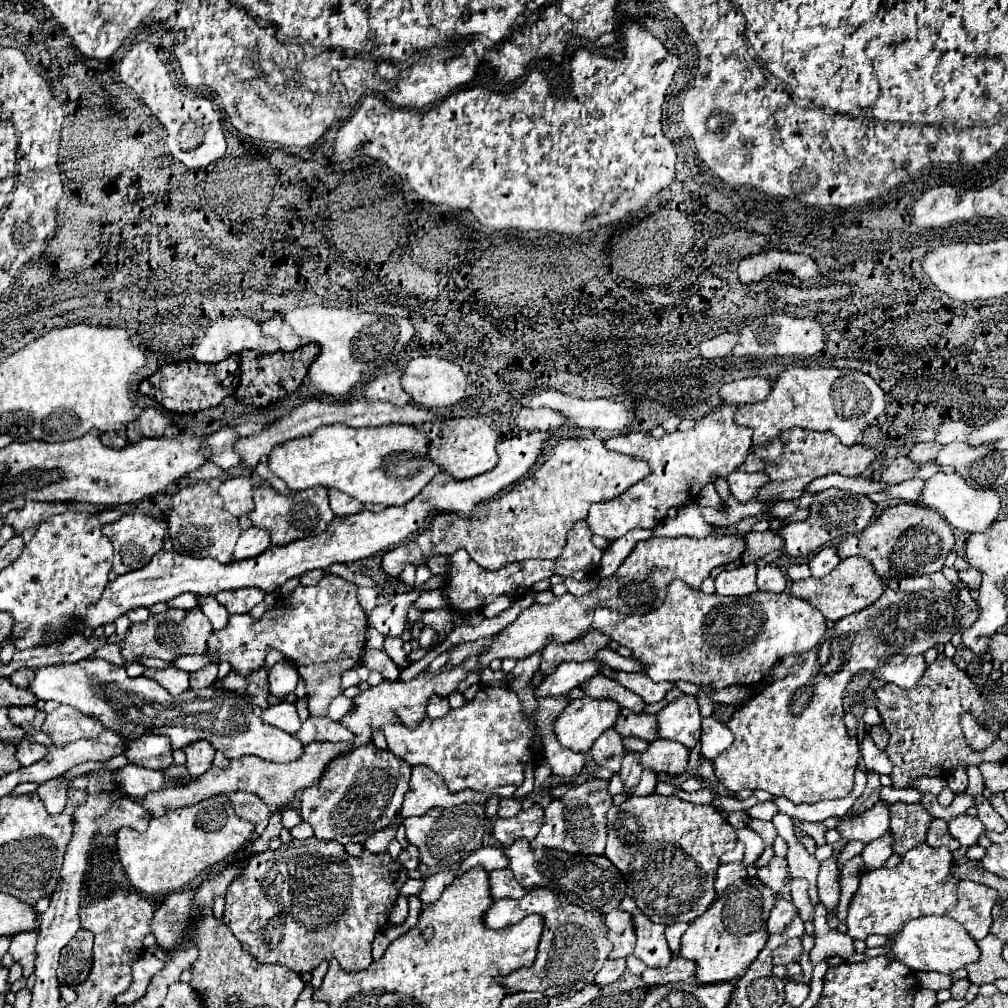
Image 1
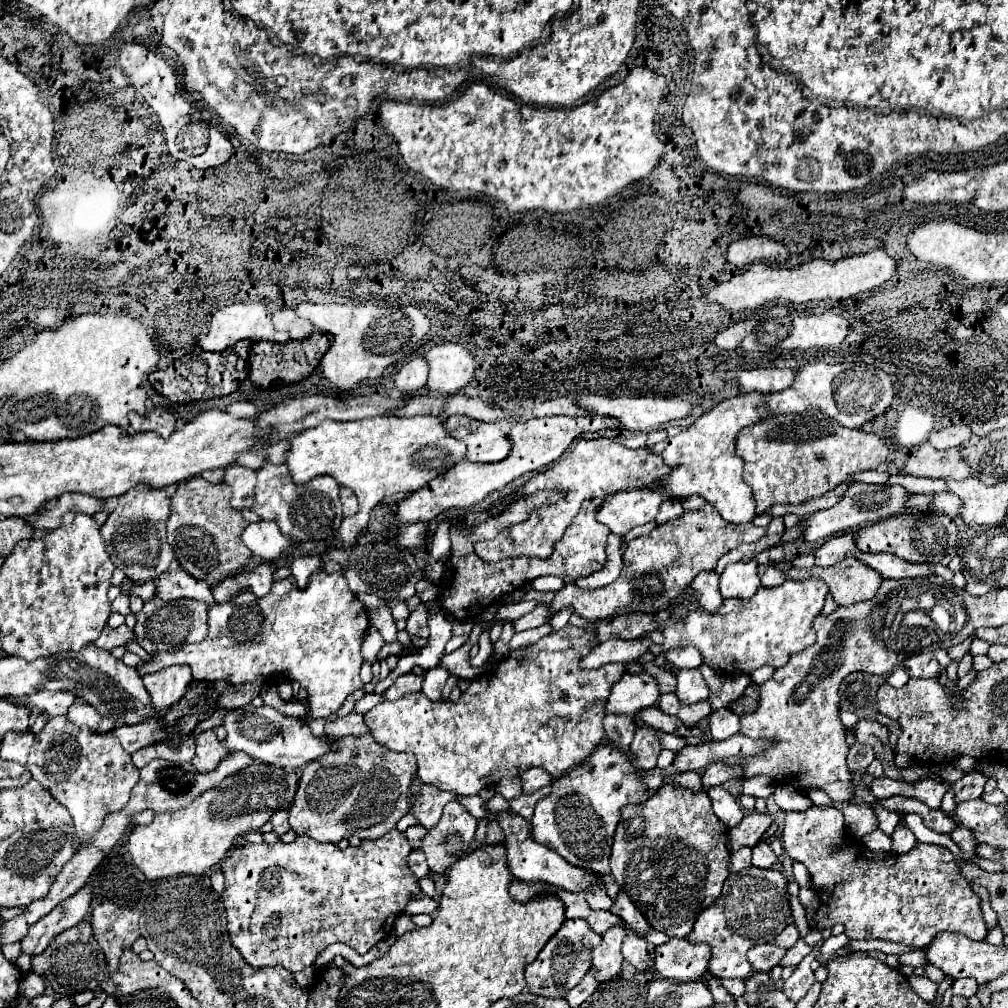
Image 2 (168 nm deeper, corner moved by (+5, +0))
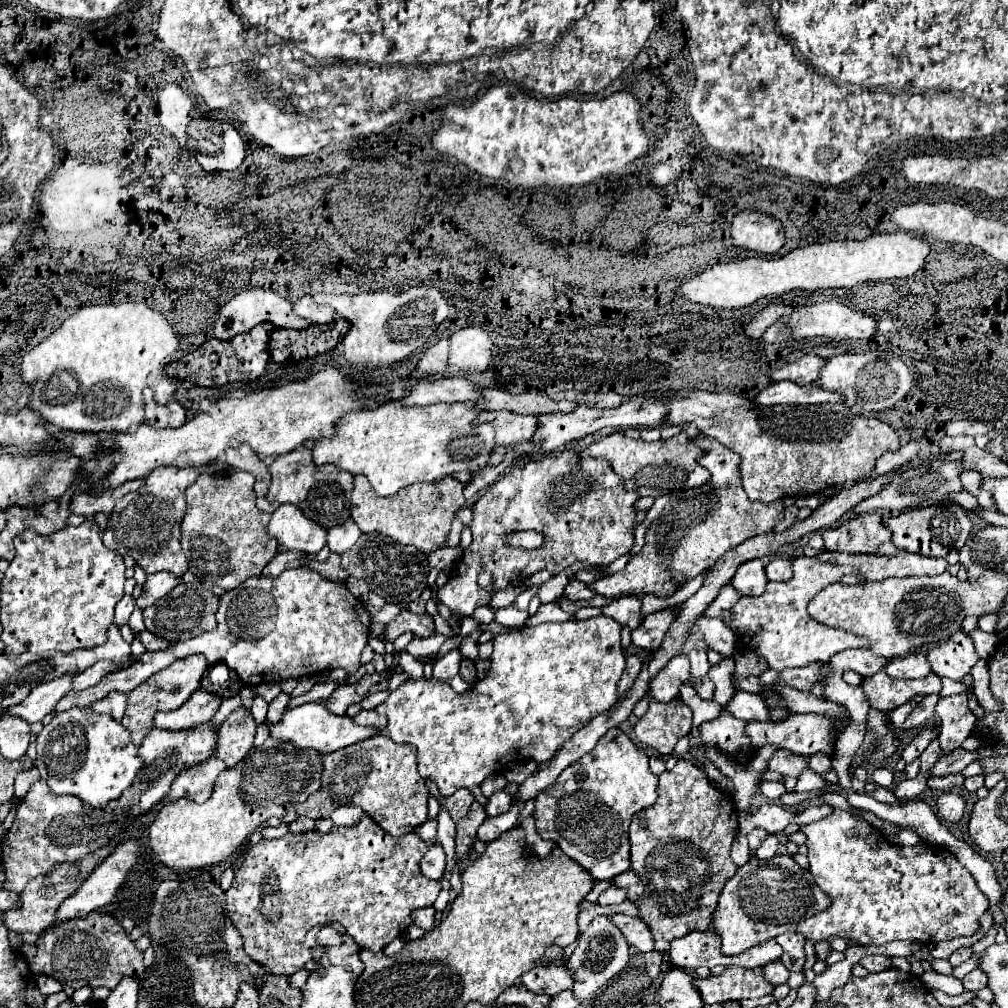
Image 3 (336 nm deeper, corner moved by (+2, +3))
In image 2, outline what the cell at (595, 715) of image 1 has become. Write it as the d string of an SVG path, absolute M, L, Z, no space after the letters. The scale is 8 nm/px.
M638 672L638 674L624 674L620 682L612 686L612 694L606 704L606 712L614 714L636 714L640 708L656 706L660 700L660 690L656 678Z

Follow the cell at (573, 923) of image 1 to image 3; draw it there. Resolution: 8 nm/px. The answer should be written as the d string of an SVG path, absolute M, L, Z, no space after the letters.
M551 945L545 953L547 965L535 963L529 973L521 977L523 985L539 995L559 995L565 989L571 989L575 983L575 973L563 963L563 947Z

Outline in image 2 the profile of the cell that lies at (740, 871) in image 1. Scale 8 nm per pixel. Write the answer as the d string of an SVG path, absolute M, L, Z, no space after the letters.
M744 846L736 852L732 852L732 858L730 858L730 872L738 872L742 868L748 868L752 866L752 848L750 846Z

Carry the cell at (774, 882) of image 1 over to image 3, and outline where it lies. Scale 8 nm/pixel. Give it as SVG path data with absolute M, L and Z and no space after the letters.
M769 835L769 837L759 845L759 849L755 851L755 855L757 855L759 859L769 859L769 857L773 857L773 855L777 853L777 847L779 847L779 839L777 839L775 835Z

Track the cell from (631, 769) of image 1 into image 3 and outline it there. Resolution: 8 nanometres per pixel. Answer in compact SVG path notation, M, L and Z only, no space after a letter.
M651 699L649 711L635 723L637 741L667 759L675 743L691 731L691 711L685 703L655 703Z

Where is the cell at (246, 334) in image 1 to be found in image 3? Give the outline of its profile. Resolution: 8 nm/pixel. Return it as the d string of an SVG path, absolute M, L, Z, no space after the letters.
M247 289L237 293L233 299L229 299L223 309L219 309L217 319L213 323L213 339L229 341L235 335L251 331L259 323L273 323L277 329L305 329L309 327L307 319L301 319L293 313L293 307L287 299L283 299L279 293L271 289Z

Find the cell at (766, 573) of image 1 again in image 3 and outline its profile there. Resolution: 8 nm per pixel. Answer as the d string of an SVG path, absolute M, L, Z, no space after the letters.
M781 557L771 559L765 565L765 571L767 571L769 581L787 581L787 579L791 579L791 561L781 559Z

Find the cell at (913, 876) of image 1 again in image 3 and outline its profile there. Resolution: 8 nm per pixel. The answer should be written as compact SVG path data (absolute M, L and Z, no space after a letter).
M835 809L831 815L807 823L799 829L807 837L807 859L813 881L831 897L831 905L801 921L797 931L803 933L813 943L829 939L833 935L855 939L861 945L883 945L895 939L909 939L921 943L937 943L943 939L953 939L961 935L973 935L979 929L979 919L989 909L987 897L977 889L971 873L945 849L929 845L897 847L887 839L877 835L877 829L863 819L855 819L849 811Z

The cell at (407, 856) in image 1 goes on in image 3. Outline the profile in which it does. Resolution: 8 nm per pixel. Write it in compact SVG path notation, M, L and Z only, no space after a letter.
M431 845L421 859L421 873L429 879L439 879L445 873L445 853L441 845Z

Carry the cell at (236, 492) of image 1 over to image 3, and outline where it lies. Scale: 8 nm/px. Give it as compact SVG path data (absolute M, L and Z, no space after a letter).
M241 445L239 449L227 451L225 453L225 463L233 469L251 473L255 477L255 495L265 497L267 487L271 483L271 477L269 477L269 471L267 471L265 463L259 457L255 457L255 453L251 453L249 445Z

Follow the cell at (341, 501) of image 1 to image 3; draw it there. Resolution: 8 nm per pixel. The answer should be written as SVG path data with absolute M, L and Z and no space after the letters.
M355 475L355 487L351 493L351 517L365 531L381 531L403 545L415 545L425 555L445 547L447 533L451 529L451 521L455 511L465 505L463 497L463 483L455 481L453 477L441 479L437 485L433 483L415 483L391 497L379 497L371 489L365 477Z

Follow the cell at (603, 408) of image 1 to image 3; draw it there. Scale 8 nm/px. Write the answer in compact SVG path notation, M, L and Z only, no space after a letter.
M677 389L677 391L645 391L631 397L645 397L657 399L667 407L667 415L663 419L665 425L679 425L687 427L695 423L701 433L715 437L721 445L729 447L731 451L743 457L743 489L751 501L773 503L783 497L809 497L825 491L831 485L847 485L861 475L869 473L879 459L887 451L899 449L899 435L887 425L877 419L861 417L851 413L841 403L827 403L827 405L775 405L755 409L749 399L733 395L733 393L709 393L709 391L695 391L695 389Z

